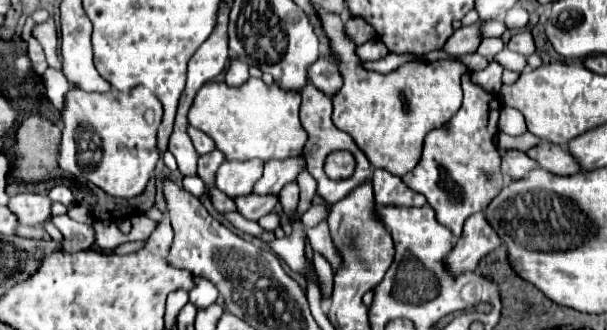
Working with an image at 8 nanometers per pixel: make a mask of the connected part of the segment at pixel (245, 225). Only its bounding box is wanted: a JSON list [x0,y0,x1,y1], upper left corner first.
[224,212,266,238]

